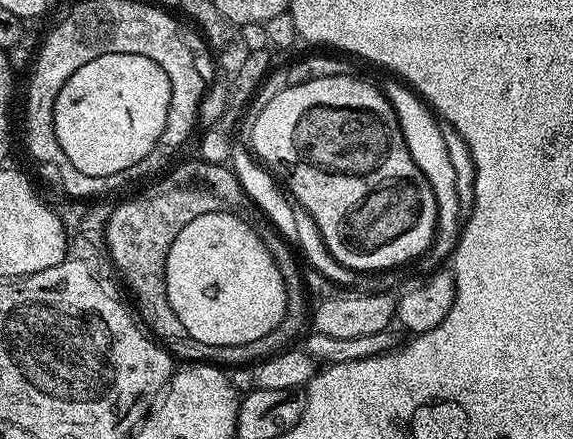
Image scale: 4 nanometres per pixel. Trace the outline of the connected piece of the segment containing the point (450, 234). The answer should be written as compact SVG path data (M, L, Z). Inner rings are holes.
M404 83L384 85L383 91L387 99L393 103L393 109L397 115L399 126L403 130L403 138L407 142L407 150L411 150L411 158L415 158L415 166L423 170L431 190L435 194L437 203L437 230L429 251L423 257L426 269L437 270L441 264L452 257L457 243L461 237L463 223L459 220L458 191L455 190L455 171L451 166L450 155L447 154L447 145L443 142L443 134L440 133L441 125L438 117L434 115L428 104L412 87Z

